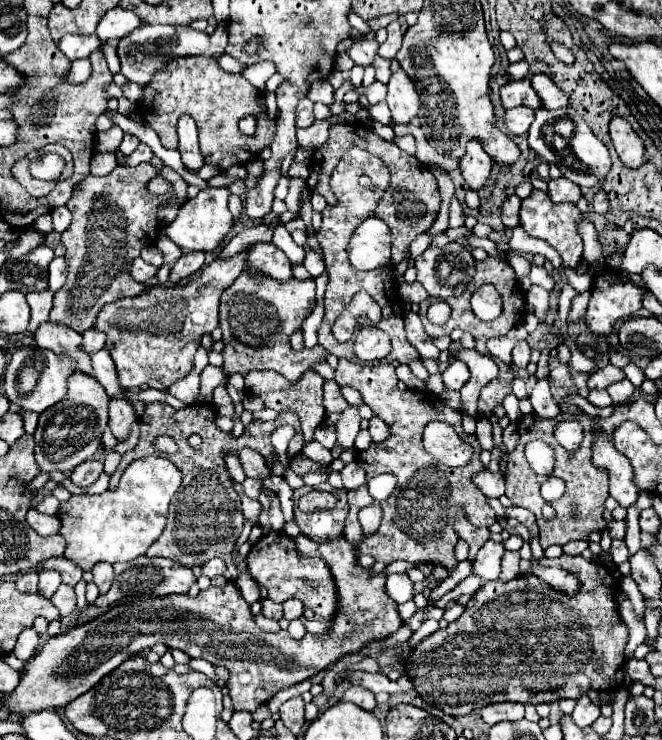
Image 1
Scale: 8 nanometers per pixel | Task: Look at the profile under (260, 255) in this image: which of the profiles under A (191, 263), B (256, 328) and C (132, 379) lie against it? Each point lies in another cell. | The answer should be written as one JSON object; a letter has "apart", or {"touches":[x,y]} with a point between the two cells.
{"A":"apart","B":{"touches":[267,276]},"C":{"touches":[245,260]}}

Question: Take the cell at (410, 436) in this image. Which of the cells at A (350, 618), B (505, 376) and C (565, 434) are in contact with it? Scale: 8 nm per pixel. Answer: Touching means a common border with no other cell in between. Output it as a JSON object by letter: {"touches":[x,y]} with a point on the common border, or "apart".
{"A":{"touches":[352,543]},"B":"apart","C":"apart"}

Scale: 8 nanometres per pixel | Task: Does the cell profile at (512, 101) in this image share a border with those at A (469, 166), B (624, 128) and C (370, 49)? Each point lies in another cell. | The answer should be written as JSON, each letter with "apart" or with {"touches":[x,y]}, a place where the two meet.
{"A":"apart","B":"apart","C":"apart"}

